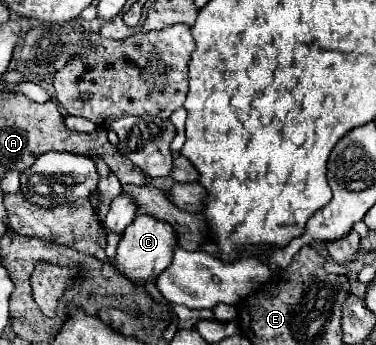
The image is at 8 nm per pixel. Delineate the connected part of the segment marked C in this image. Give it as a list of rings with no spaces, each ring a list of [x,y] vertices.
[[[140,215],[132,221],[132,225],[128,225],[128,229],[124,229],[122,239],[118,243],[118,249],[116,249],[116,255],[112,259],[112,265],[116,271],[120,271],[120,275],[124,279],[128,279],[136,287],[140,287],[148,281],[152,281],[152,283],[156,281],[160,271],[164,271],[172,263],[174,249],[176,249],[174,229],[170,225],[154,219],[154,217]]]

